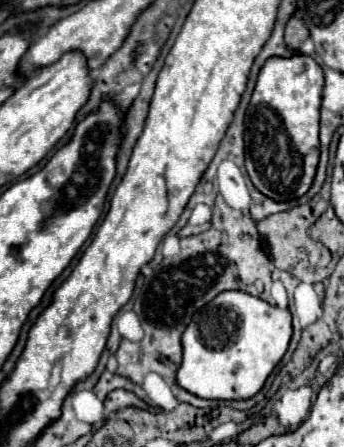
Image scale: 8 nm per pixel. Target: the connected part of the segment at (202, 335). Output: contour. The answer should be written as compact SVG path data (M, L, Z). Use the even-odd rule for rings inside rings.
M223 291L199 309L183 331L183 361L177 383L203 399L249 399L285 355L291 333L291 313L287 309L269 305L245 291Z

